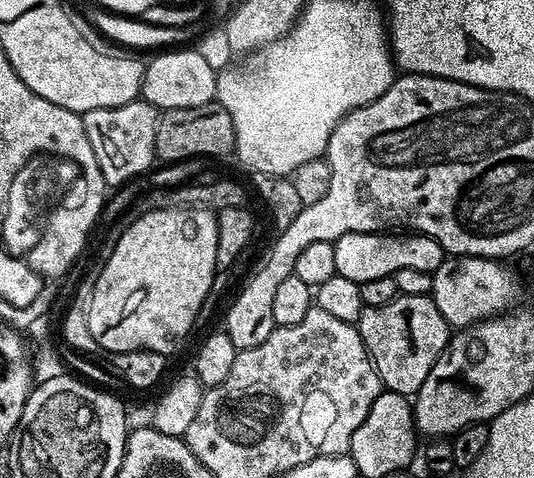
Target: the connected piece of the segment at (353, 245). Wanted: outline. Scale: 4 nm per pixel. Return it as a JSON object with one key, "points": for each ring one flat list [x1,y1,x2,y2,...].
{"points":[[347,232,334,241,336,275,350,278,360,285,379,276,395,276,398,270,436,272,446,259,444,247,434,238,419,234,389,234,379,232]]}

